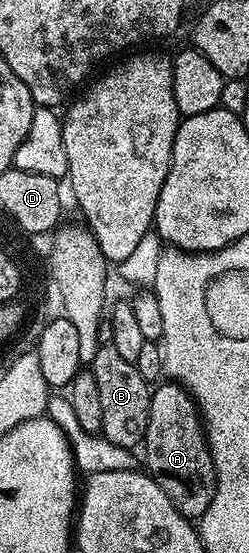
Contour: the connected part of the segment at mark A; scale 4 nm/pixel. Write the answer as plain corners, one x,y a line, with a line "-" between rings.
165,380
150,393
144,450
144,469
153,475
159,488
167,492
171,504
175,504
175,508
179,508
185,518
201,519
203,512
211,508
211,500
217,491
217,477
209,442
205,438
201,411
197,409
196,402
184,386

